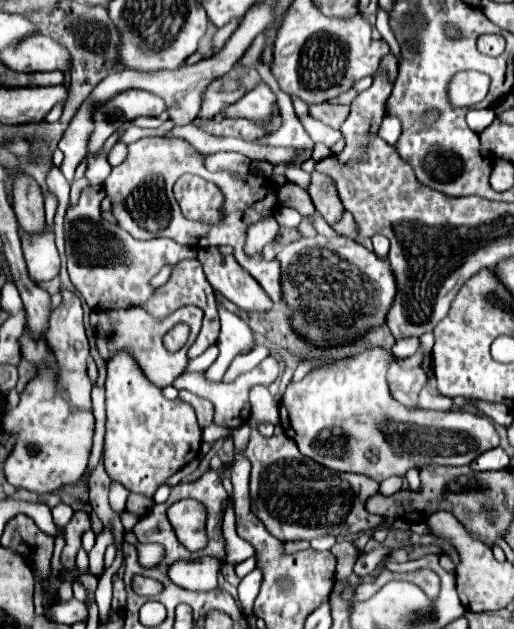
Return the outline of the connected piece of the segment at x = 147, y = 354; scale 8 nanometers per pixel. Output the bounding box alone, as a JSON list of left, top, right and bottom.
[91,306,203,388]

